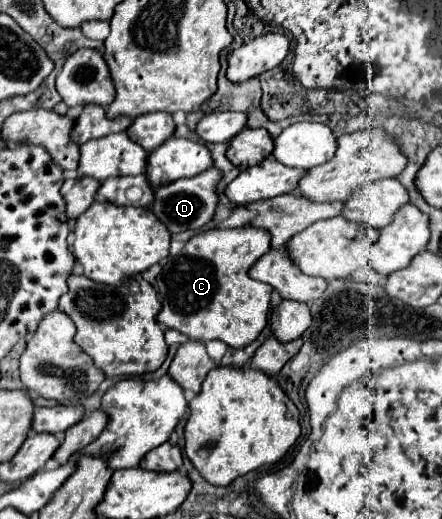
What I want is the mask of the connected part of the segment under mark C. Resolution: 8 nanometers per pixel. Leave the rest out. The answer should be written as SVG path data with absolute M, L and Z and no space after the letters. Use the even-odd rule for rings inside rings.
M250 225L240 229L210 229L192 237L178 255L170 255L162 265L162 273L156 277L154 287L158 291L162 311L158 313L158 323L166 329L180 331L192 341L214 341L220 339L234 349L250 345L266 325L268 303L272 287L248 277L248 269L270 251L270 235L264 229L254 229Z

